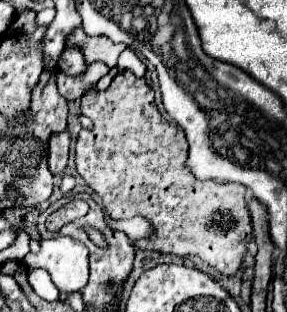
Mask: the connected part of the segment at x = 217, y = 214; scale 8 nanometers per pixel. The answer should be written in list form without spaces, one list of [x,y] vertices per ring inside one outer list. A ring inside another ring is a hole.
[[[119,71],[109,89],[85,93],[81,97],[81,113],[93,121],[93,127],[81,131],[75,145],[75,163],[79,175],[101,197],[111,219],[147,217],[157,233],[151,241],[137,241],[143,249],[173,253],[179,257],[197,255],[223,275],[235,275],[247,253],[247,243],[253,239],[251,215],[247,211],[245,187],[217,181],[201,181],[187,171],[187,139],[183,129],[169,125],[153,103],[153,89],[145,77],[135,77],[131,71]]]

